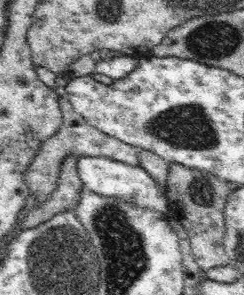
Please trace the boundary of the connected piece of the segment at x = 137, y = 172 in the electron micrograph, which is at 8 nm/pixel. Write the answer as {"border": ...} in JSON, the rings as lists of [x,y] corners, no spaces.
{"border":[[[96,156],[76,159],[80,172],[80,179],[85,184],[85,188],[91,190],[94,194],[101,195],[102,198],[122,198],[128,203],[134,203],[137,206],[145,207],[146,210],[161,211],[162,214],[168,214],[168,198],[166,188],[152,177],[144,168],[138,166],[129,166],[125,162],[118,162]]]}

